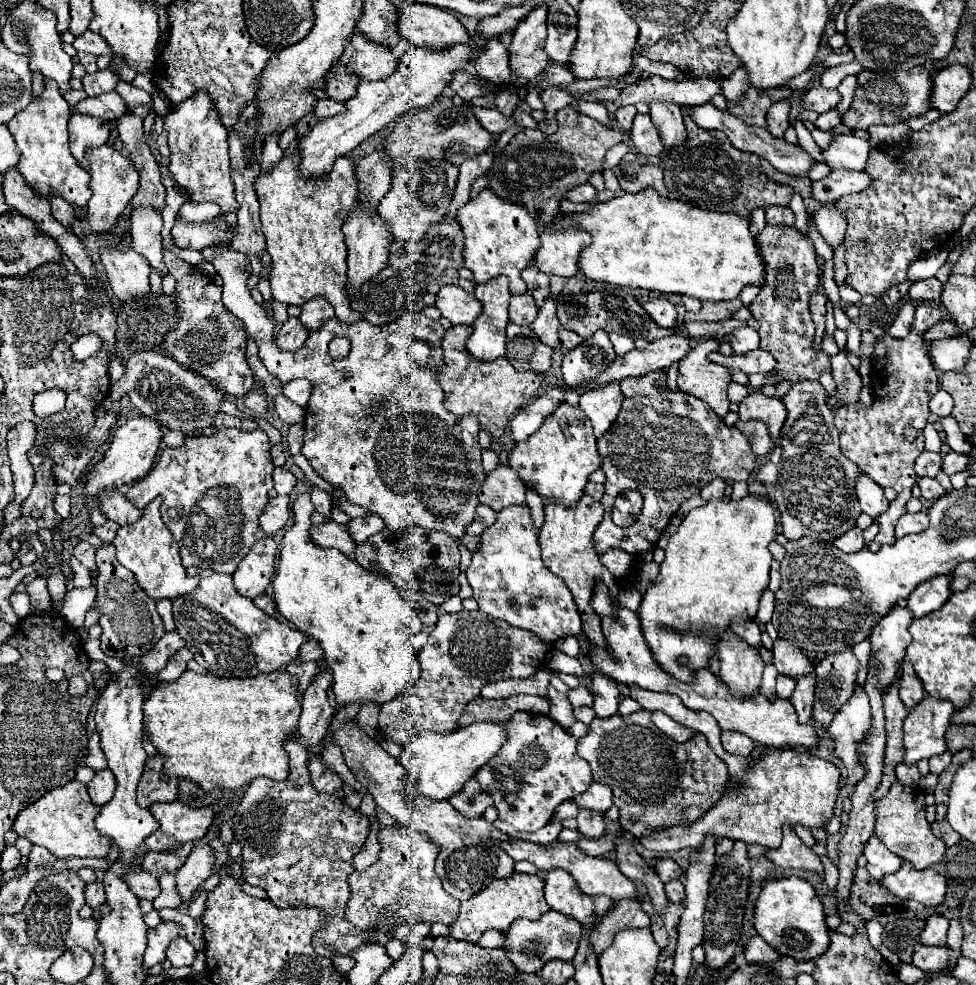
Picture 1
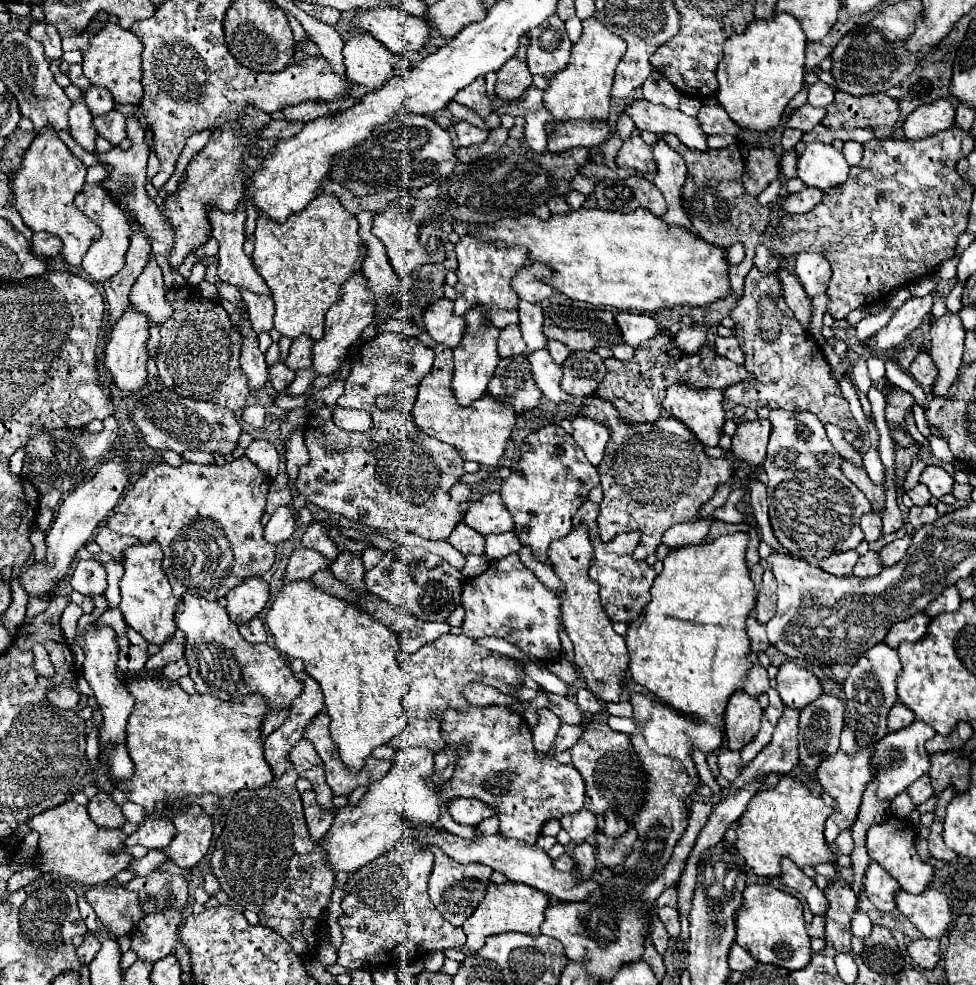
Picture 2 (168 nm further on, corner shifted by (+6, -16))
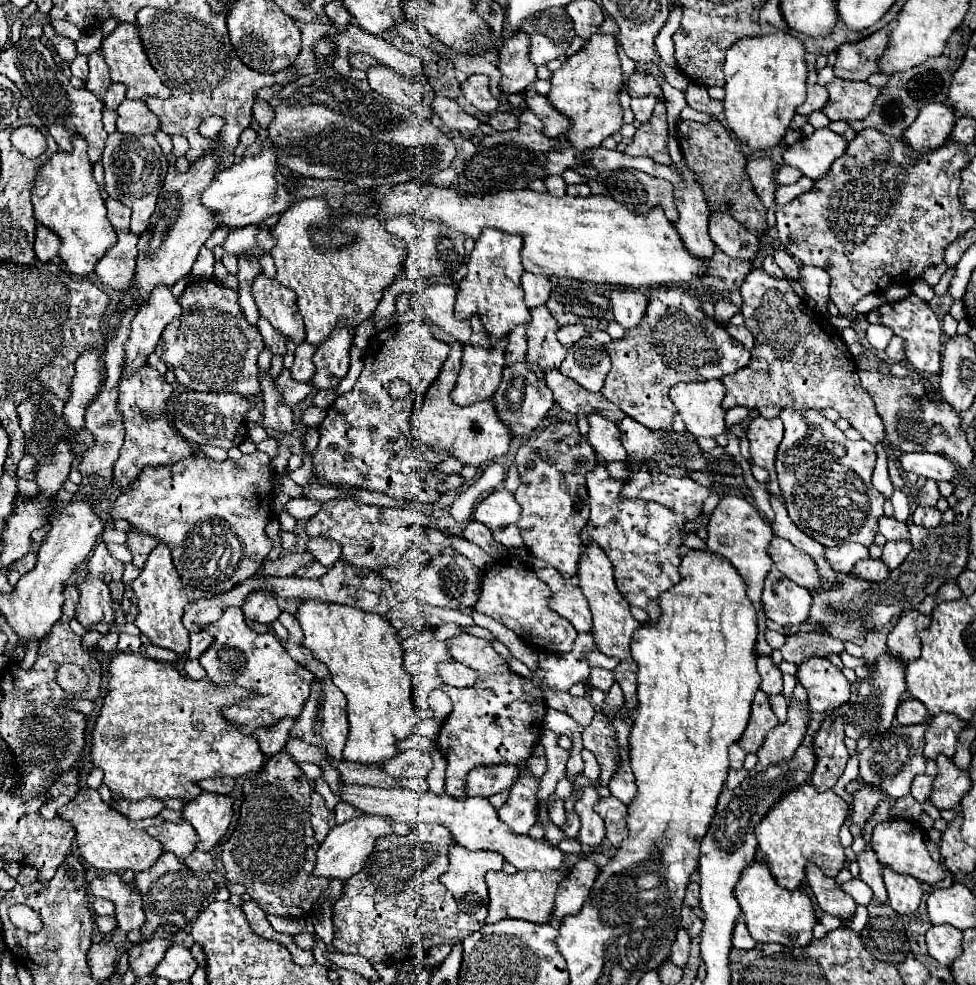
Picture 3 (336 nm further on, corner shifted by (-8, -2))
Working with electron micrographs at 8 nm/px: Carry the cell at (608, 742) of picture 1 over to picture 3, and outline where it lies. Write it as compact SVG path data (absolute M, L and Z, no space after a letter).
M596 714L590 726L582 730L582 740L584 740L584 748L590 750L600 764L598 782L608 786L614 770L618 768L618 758L620 758L620 752L614 740L614 730L610 726L608 716Z

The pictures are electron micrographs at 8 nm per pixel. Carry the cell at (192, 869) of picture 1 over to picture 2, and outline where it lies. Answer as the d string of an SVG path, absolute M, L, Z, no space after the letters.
M164 908L162 912L148 914L140 920L132 932L132 948L142 960L160 960L170 954L178 942L178 928L182 912L176 908Z

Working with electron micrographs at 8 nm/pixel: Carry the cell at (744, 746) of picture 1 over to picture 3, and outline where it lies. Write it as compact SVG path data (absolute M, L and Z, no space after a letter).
M732 744L728 748L728 760L730 760L730 768L734 770L740 770L742 764L744 764L744 758L746 758L746 752L738 746L738 744Z

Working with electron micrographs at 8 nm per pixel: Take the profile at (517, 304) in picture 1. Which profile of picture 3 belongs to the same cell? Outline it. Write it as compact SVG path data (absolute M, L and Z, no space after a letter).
M516 326L508 336L506 346L506 366L522 362L526 358L526 332L524 326Z

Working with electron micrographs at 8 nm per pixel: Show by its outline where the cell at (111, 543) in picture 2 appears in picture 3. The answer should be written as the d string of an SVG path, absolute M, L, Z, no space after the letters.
M128 530L128 542L126 542L126 546L130 548L130 552L132 552L132 556L134 556L132 562L134 562L138 568L144 566L148 554L150 554L158 544L160 544L160 542L158 542L156 538L150 538L150 536L144 536L144 534L134 534L134 530Z

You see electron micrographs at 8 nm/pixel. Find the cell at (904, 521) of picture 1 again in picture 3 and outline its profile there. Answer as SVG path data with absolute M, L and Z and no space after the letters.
M888 542L882 548L880 560L886 564L888 570L896 570L906 560L908 554L910 554L910 542Z

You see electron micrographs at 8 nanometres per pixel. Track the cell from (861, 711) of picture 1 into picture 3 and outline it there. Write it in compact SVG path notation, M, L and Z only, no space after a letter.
M862 786L860 792L854 796L854 812L850 814L850 832L852 836L862 836L864 826L874 816L874 810L880 806L880 802L886 798L880 790L870 790L870 786Z

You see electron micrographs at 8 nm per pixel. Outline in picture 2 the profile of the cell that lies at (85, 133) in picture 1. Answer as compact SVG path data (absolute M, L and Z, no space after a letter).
M74 104L70 108L70 136L90 154L96 154L96 132L92 132L92 114L88 112L86 104Z

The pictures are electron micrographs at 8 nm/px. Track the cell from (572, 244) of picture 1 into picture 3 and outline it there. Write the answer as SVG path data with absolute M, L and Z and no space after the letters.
M524 272L522 274L522 288L524 288L524 304L528 308L534 308L534 306L542 306L552 290L552 284L546 276L536 276L536 274L530 274L530 272Z

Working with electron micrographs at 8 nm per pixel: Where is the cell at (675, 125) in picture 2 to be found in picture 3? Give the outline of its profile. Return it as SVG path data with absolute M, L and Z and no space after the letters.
M634 72L630 76L624 76L624 88L632 98L640 98L646 94L660 94L660 86L654 80L652 74L646 72Z

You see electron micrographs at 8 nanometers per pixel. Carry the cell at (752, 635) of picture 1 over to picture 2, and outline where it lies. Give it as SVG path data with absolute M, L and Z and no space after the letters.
M750 652L750 660L752 660L752 668L744 680L744 690L752 696L758 696L762 692L768 692L770 690L770 678L766 674L766 668L758 662L758 656L754 652Z

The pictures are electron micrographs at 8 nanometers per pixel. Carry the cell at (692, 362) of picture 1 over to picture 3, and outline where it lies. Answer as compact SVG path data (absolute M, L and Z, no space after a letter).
M706 380L696 384L676 384L670 388L670 400L686 424L686 432L706 438L716 438L726 432L722 398L726 388L720 380Z

